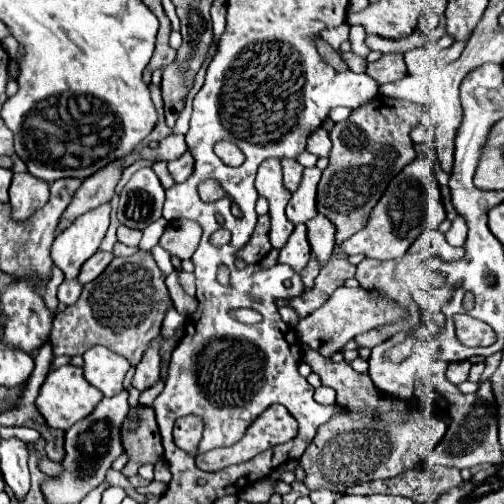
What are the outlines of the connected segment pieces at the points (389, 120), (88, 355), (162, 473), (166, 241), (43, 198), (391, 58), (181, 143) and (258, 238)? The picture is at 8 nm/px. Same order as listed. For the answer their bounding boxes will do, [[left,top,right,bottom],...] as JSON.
[[317,96,417,242],[83,346,131,396],[155,460,172,484],[159,219,201,260],[9,174,49,222],[367,54,407,84],[143,134,187,162],[239,216,271,264]]

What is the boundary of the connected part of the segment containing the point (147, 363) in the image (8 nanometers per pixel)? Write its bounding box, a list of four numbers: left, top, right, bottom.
[133,334,161,390]

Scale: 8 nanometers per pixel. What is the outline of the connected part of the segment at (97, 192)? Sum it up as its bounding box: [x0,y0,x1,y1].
[59,158,123,230]

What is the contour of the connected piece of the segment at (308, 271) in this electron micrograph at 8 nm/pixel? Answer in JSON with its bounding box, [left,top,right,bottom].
[301,257,321,294]

